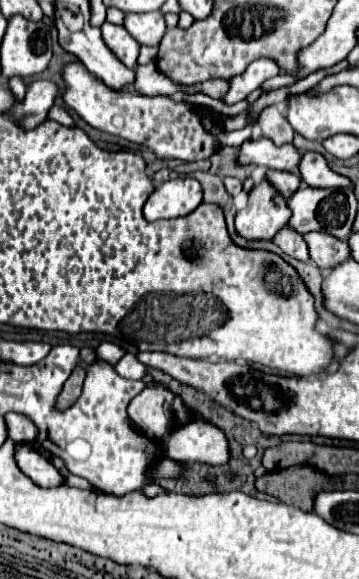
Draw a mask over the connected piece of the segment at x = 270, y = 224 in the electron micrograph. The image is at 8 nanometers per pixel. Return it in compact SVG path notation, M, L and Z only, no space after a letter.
M261 181L249 193L247 207L237 213L235 227L237 233L249 241L273 239L273 235L277 235L289 219L291 209L287 207L287 201L281 199L267 181Z

